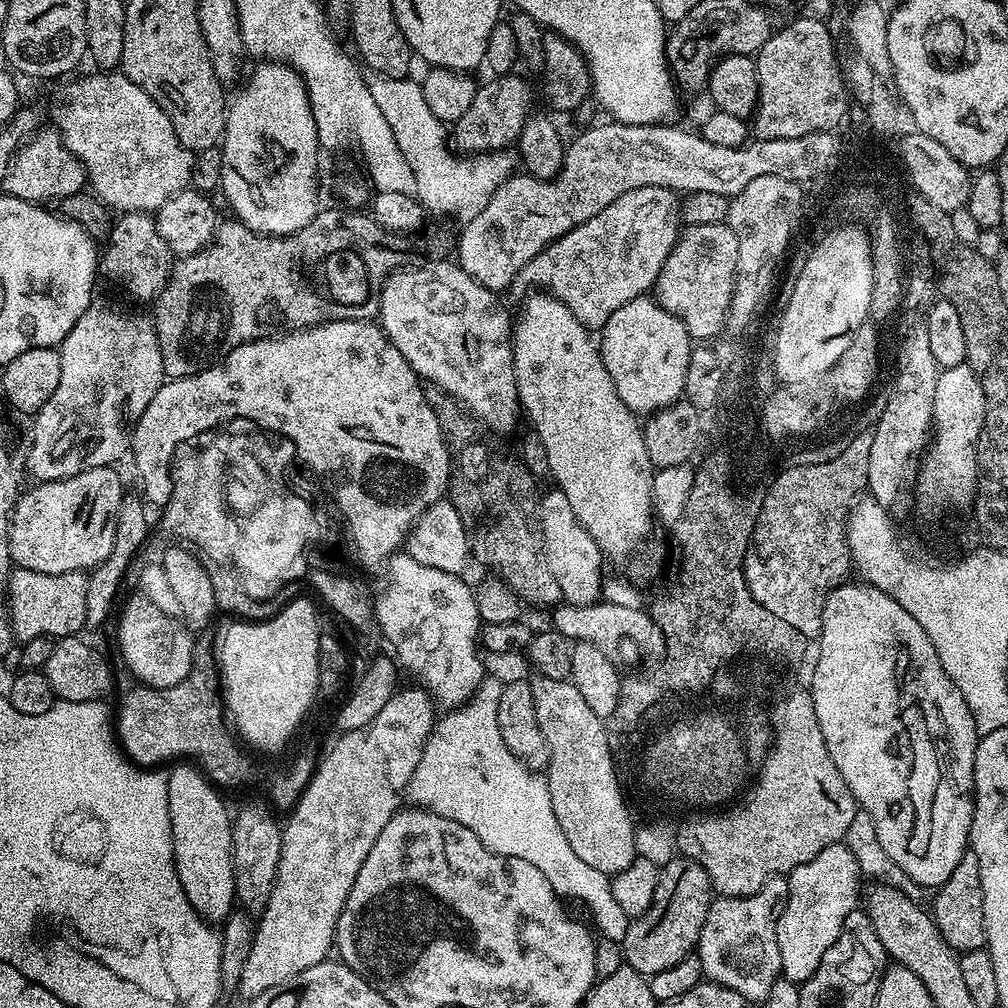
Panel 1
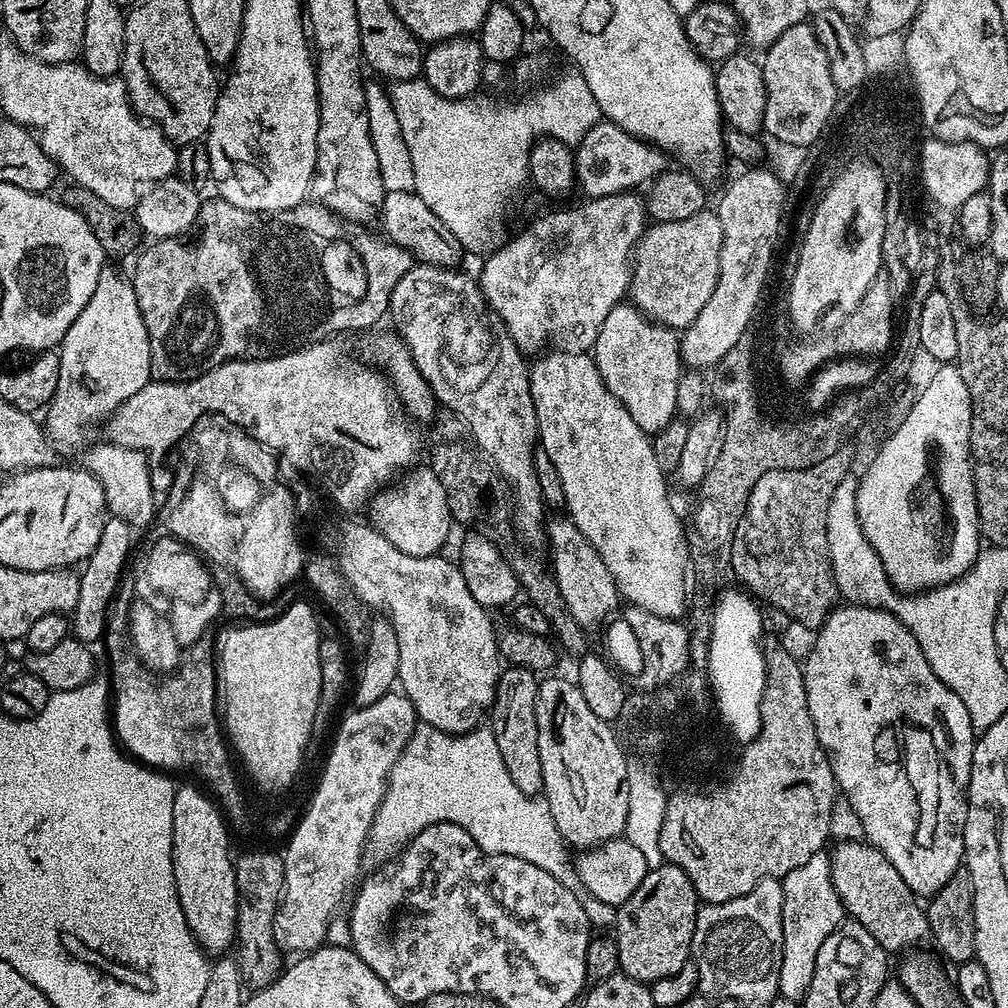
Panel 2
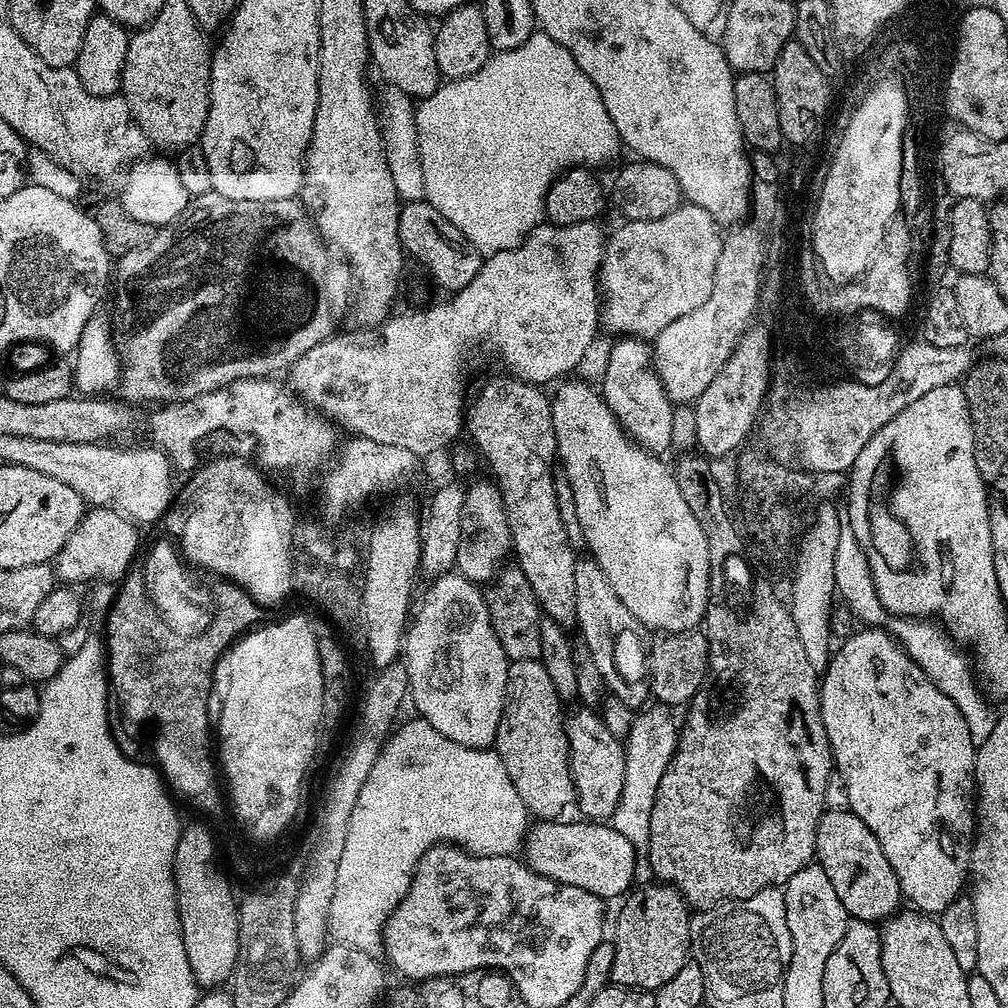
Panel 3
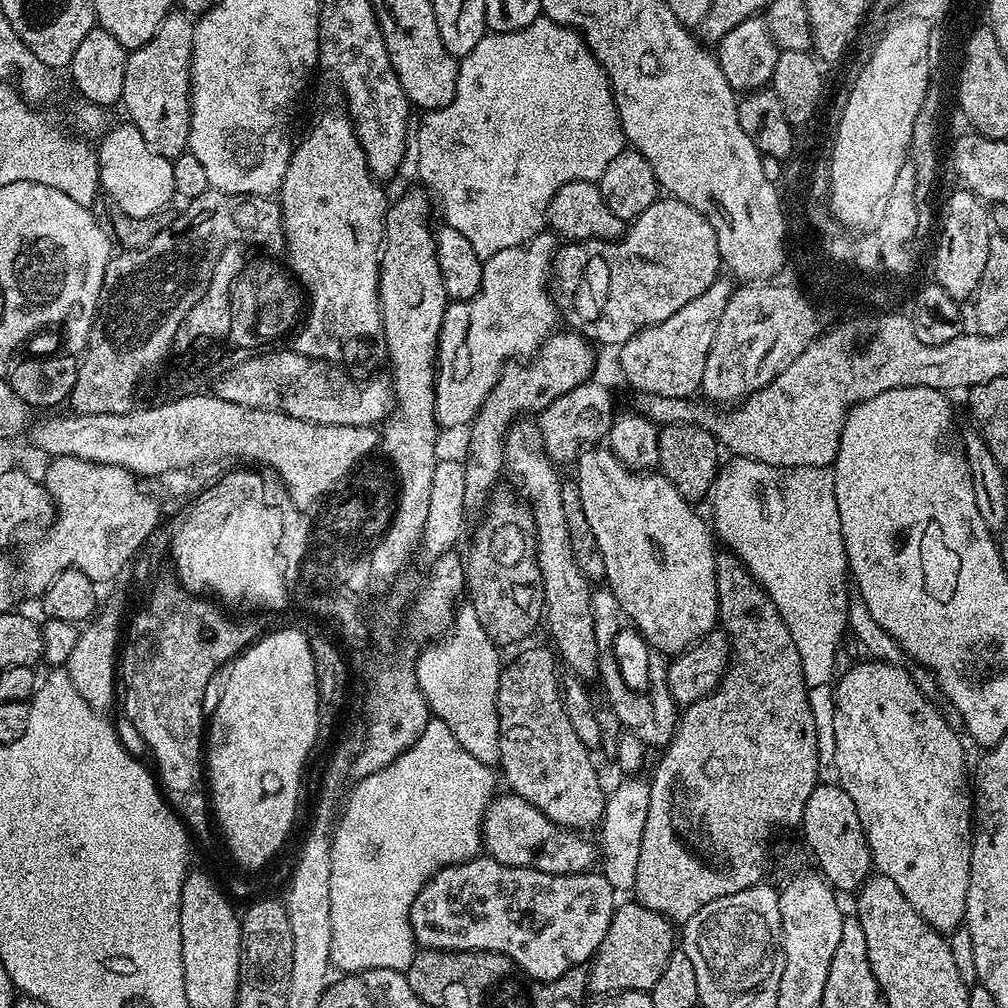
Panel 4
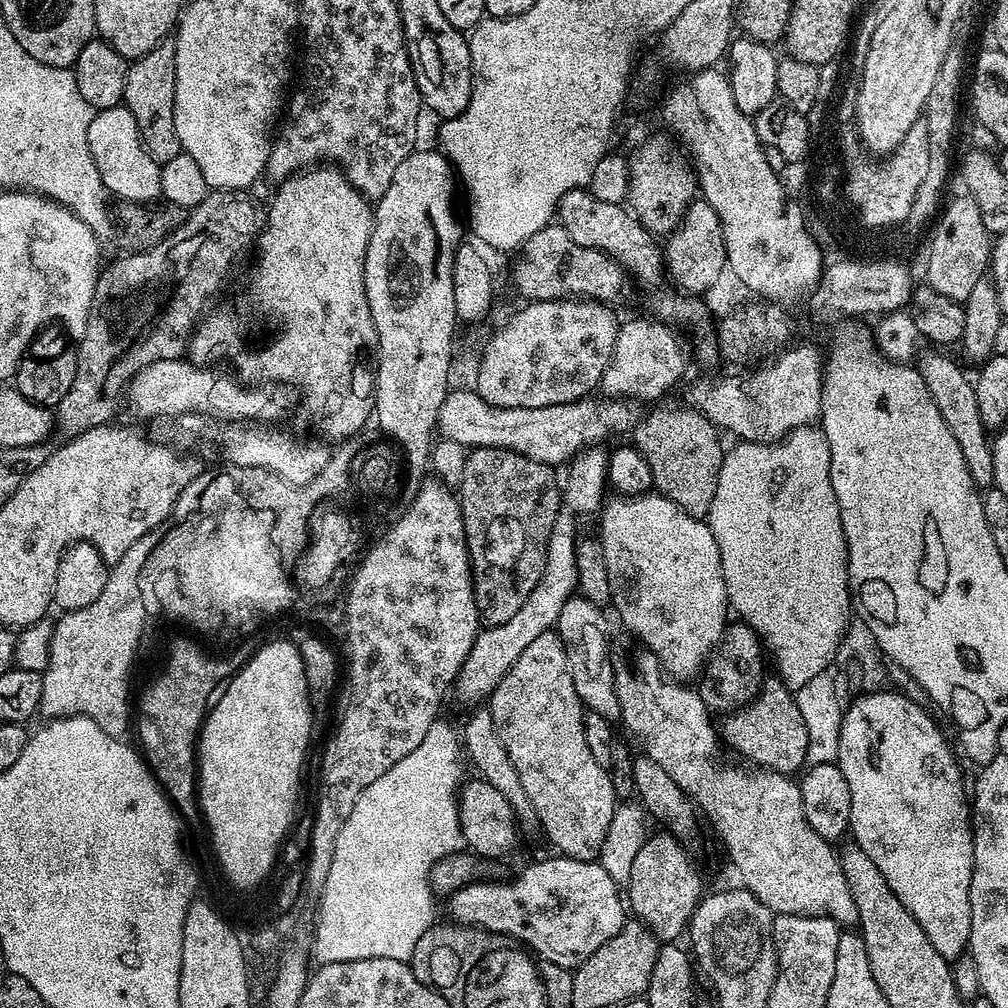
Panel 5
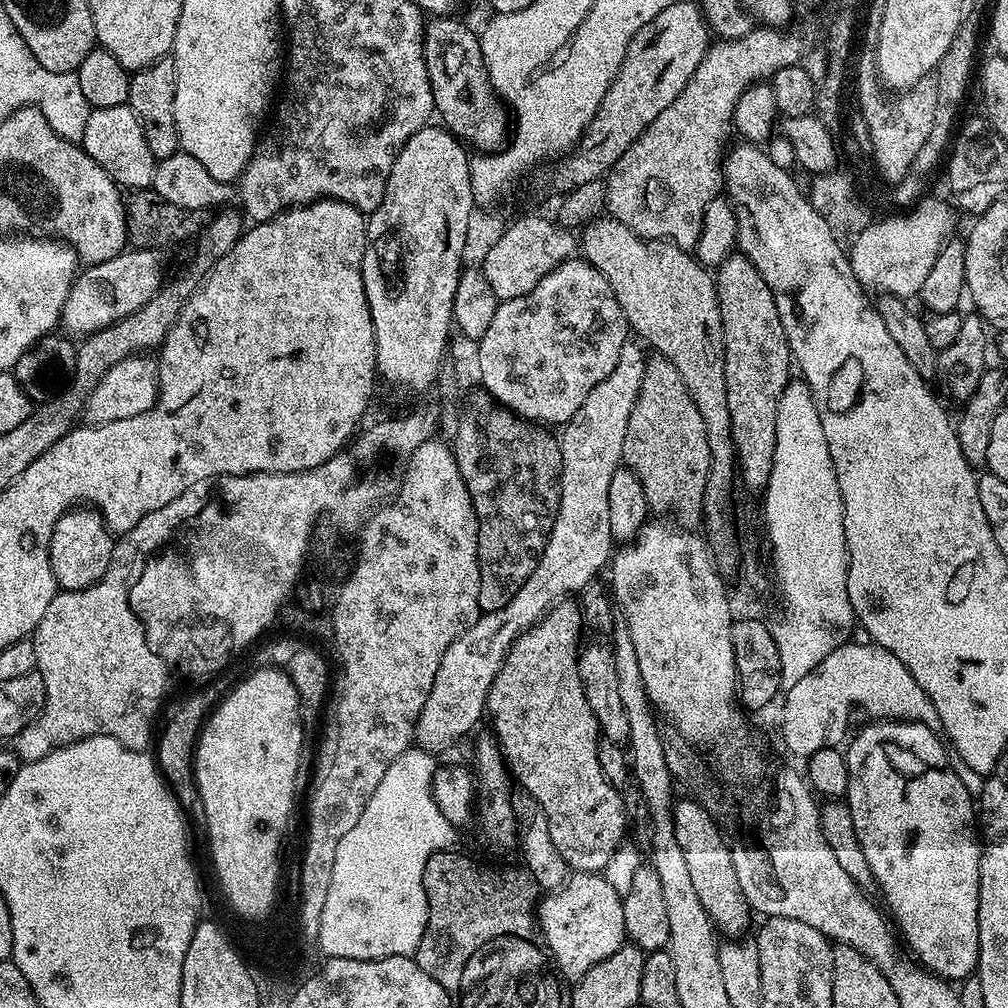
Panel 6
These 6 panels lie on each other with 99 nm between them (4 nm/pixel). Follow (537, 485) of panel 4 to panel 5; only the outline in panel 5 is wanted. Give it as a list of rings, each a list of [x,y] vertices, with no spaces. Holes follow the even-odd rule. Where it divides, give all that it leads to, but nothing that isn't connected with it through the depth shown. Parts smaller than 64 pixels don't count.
[[[573,594],[566,606],[562,606],[562,614],[558,614],[554,631],[560,635],[560,641],[566,650],[570,678],[574,678],[574,690],[580,703],[587,711],[598,714],[609,722],[616,722],[620,719],[618,694],[614,690],[616,664],[612,660],[611,650],[608,649],[608,636],[604,633],[604,614],[584,596]]]

